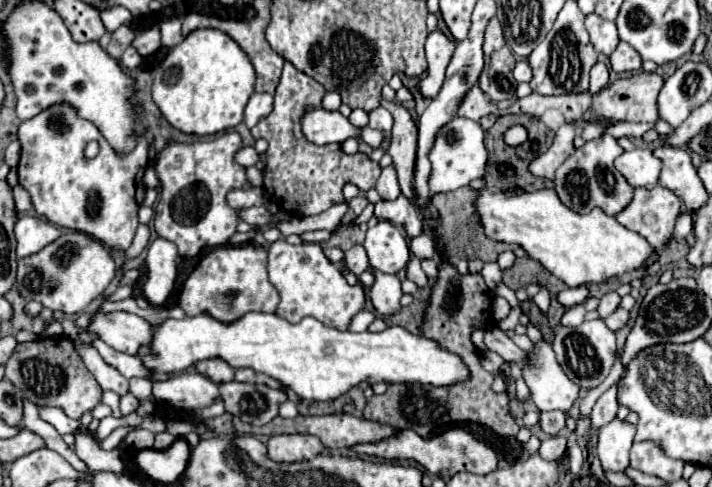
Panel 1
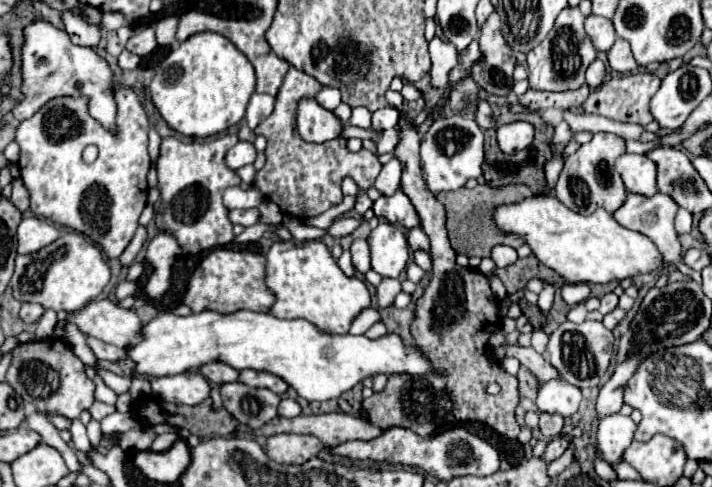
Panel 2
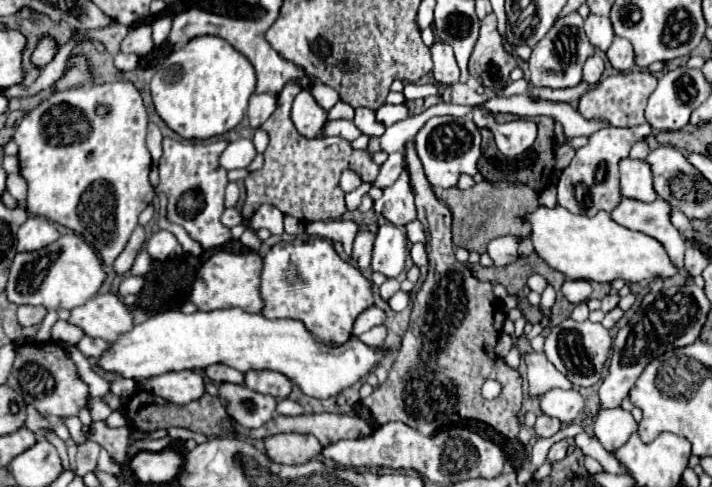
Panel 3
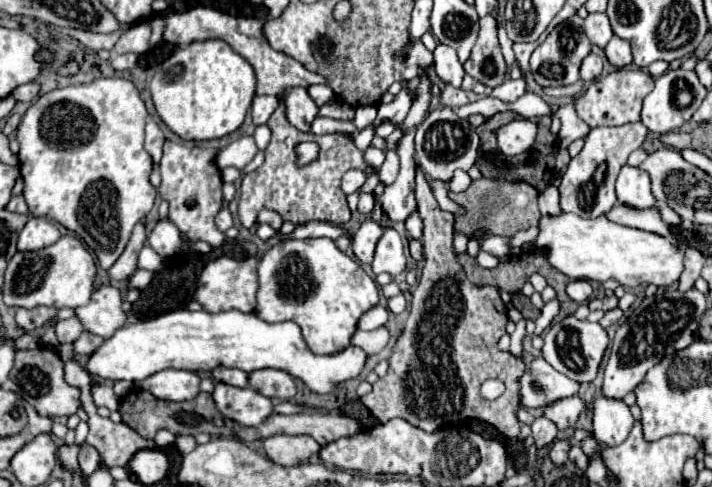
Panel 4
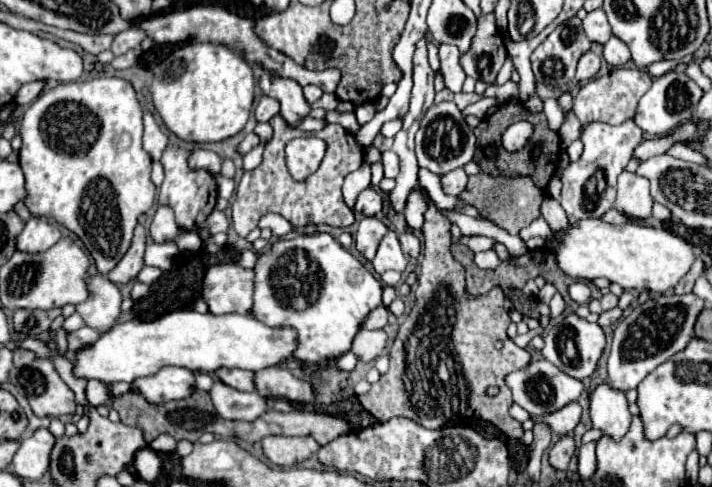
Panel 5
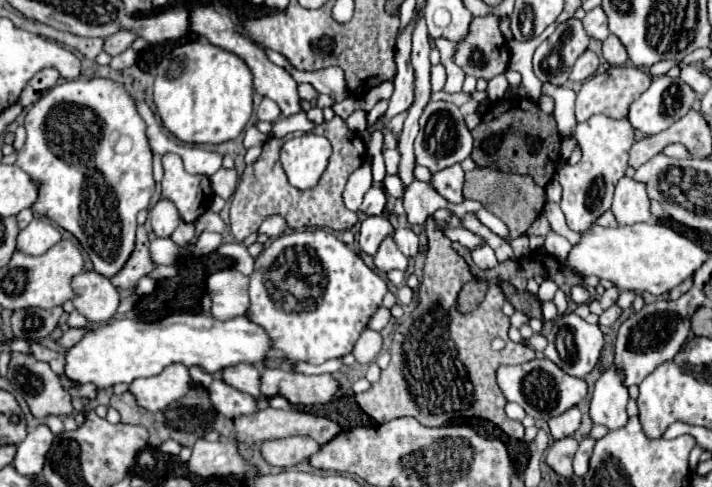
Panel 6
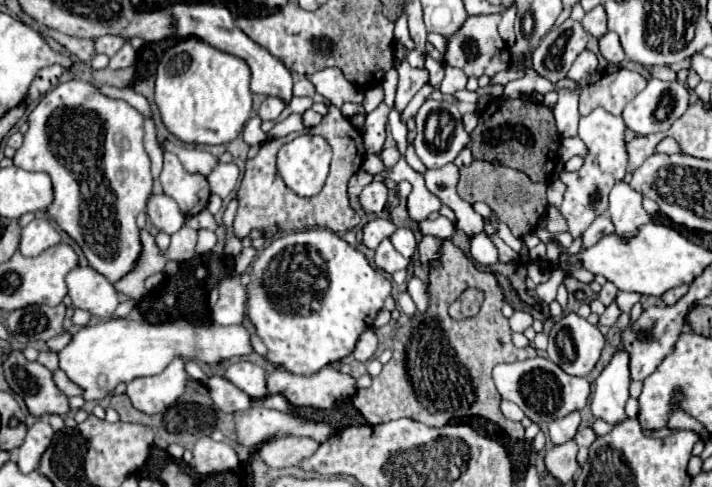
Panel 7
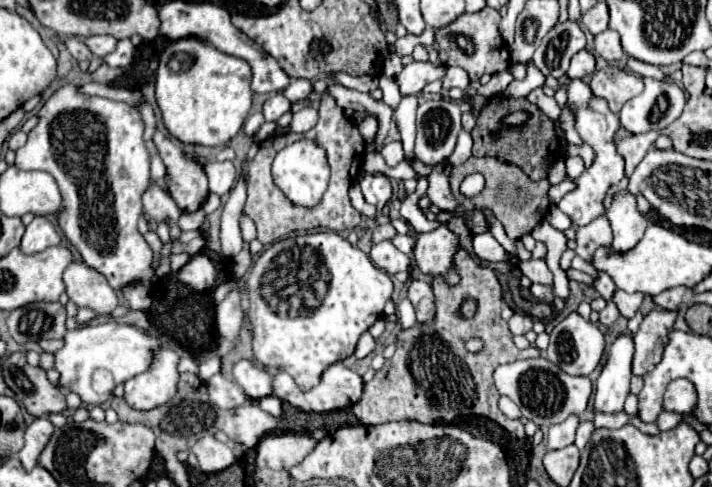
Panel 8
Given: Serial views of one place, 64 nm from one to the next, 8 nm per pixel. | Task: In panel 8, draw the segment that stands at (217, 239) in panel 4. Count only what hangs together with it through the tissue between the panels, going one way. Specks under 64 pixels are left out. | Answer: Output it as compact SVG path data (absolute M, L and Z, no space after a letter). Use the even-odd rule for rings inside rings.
M160 130L154 132L154 144L162 162L168 168L168 188L176 204L184 212L194 212L202 206L204 198L208 196L208 176L202 166L186 156L178 146L172 144Z

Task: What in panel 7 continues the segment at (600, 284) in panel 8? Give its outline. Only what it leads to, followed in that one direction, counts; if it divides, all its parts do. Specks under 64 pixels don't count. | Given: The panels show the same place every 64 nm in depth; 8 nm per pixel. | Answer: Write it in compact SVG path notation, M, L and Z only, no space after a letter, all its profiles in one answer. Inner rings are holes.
M606 282L606 284L602 286L602 290L600 290L598 298L602 300L602 304L604 304L604 306L608 306L610 302L614 302L614 298L616 298L616 292L618 292L618 288L616 288L612 282Z

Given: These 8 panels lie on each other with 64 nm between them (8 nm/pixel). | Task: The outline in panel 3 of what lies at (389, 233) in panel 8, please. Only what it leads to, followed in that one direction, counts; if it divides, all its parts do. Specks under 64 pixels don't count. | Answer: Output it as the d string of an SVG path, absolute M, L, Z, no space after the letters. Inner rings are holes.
M360 230L356 240L354 240L354 250L352 250L352 258L356 262L356 266L360 270L368 268L370 266L370 260L372 260L372 242L376 238L376 232L372 230Z

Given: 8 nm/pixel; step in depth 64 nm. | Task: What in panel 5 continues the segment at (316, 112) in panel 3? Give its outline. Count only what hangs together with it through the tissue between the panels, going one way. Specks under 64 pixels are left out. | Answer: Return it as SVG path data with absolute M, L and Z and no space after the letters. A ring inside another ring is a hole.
M252 66L254 78L262 94L276 98L280 102L280 116L296 124L300 118L308 116L310 104L302 96L302 86L292 82L290 78L280 78L280 74L272 74L272 70L264 70L264 66Z

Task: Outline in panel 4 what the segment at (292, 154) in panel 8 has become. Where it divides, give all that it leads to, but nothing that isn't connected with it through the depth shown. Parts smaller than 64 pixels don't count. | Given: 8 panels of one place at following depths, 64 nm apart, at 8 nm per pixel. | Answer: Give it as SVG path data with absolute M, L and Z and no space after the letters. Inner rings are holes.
M300 142L296 144L296 162L298 166L306 166L308 162L314 162L318 158L320 148L316 146L316 142Z

